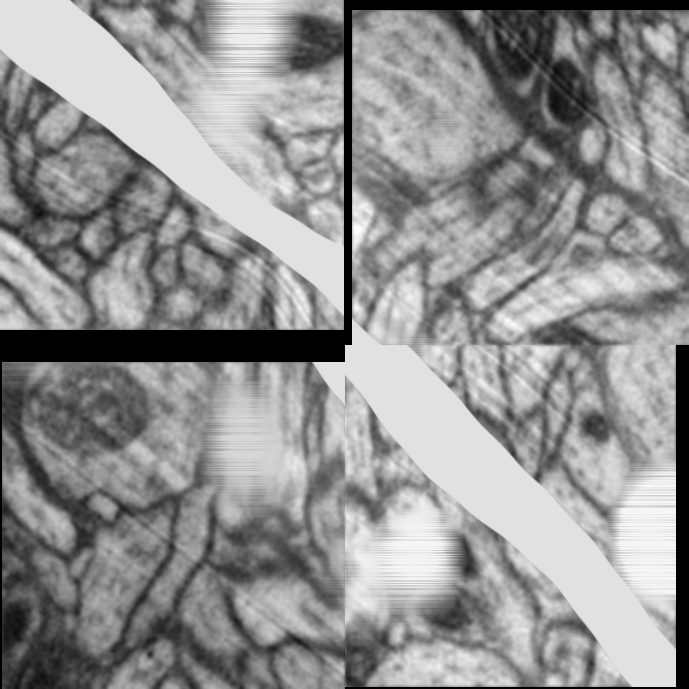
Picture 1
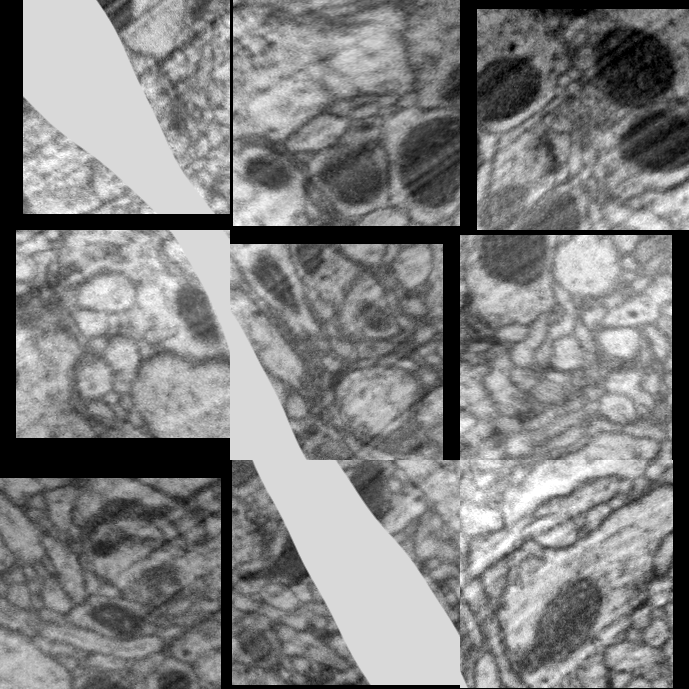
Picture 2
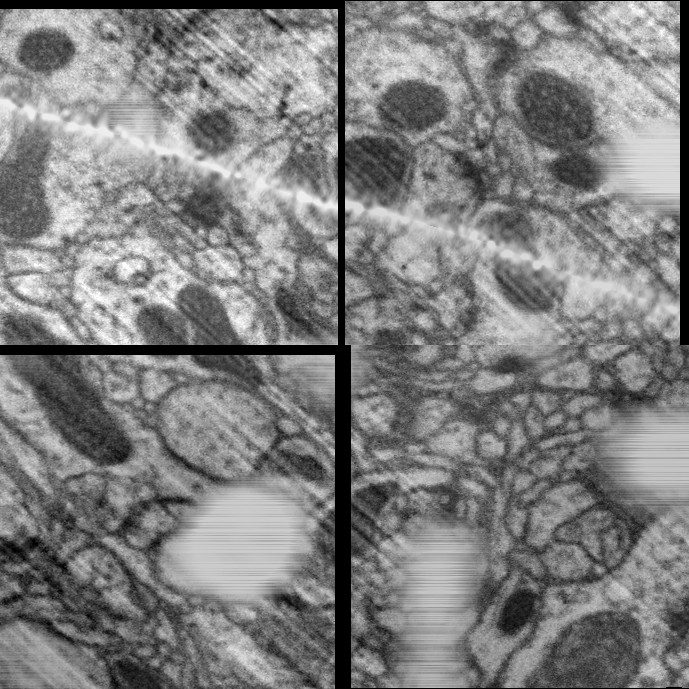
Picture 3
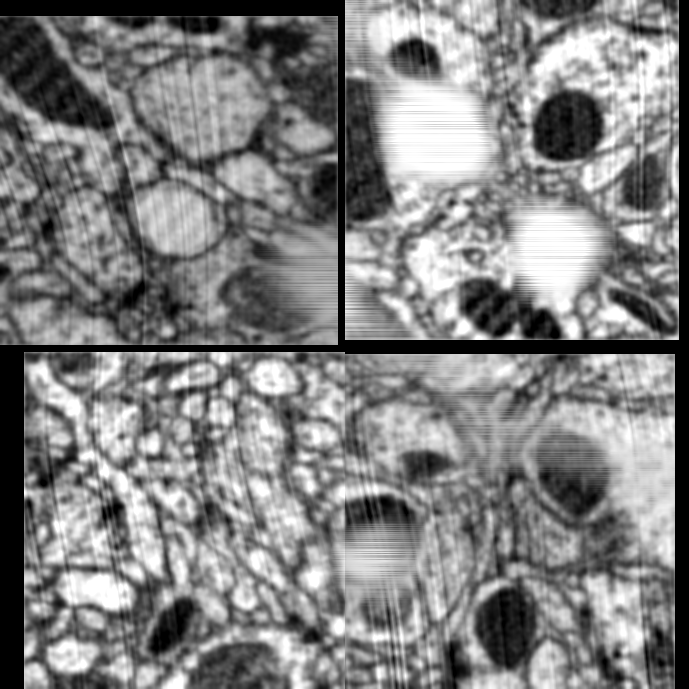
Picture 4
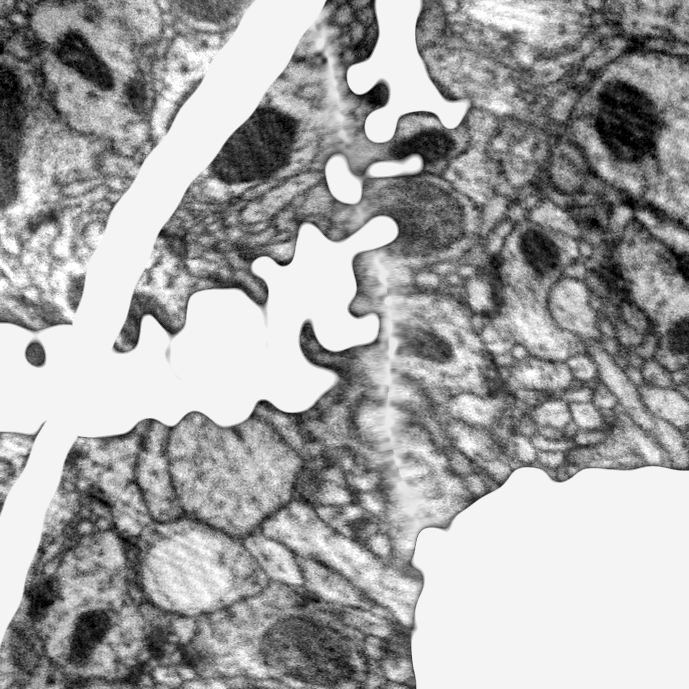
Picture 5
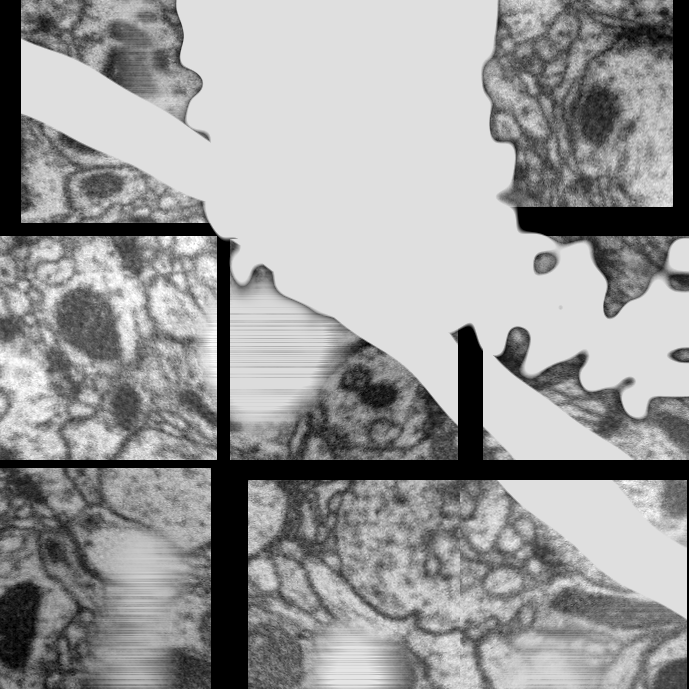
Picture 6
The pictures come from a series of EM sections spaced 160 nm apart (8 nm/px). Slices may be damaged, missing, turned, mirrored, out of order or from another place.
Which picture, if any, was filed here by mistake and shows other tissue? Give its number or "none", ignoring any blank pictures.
1

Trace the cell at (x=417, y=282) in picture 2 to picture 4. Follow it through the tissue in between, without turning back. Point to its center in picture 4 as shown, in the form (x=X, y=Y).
(x=394, y=611)

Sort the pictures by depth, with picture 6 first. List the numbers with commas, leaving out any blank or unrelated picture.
6, 5, 4, 3, 2

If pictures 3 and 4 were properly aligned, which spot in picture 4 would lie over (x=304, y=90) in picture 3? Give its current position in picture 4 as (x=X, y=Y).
(x=660, y=92)

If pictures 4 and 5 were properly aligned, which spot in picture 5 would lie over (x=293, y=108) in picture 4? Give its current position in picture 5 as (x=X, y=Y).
(x=318, y=451)

